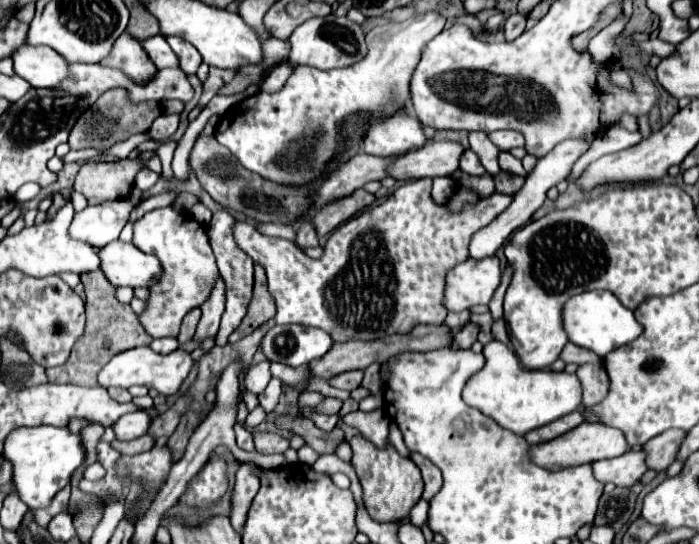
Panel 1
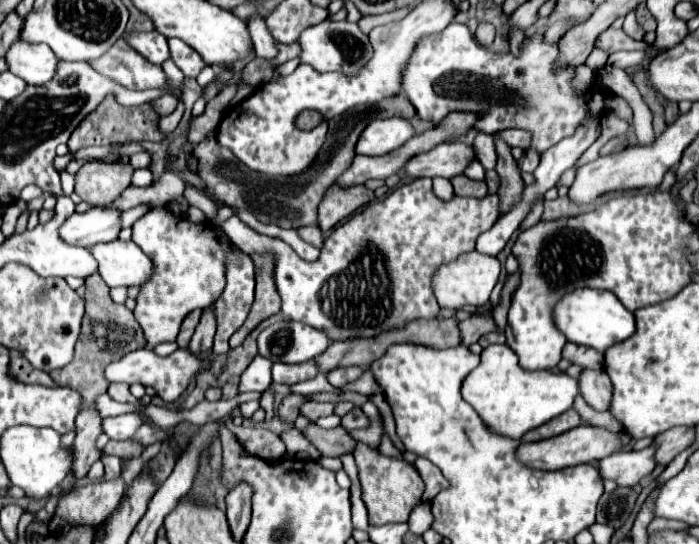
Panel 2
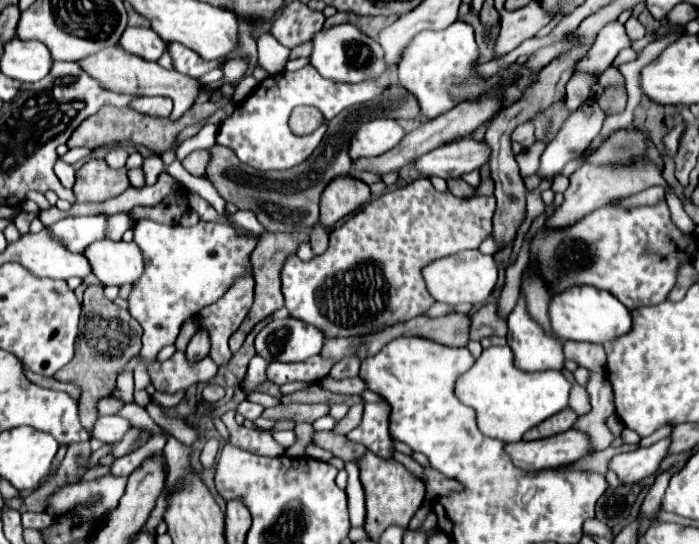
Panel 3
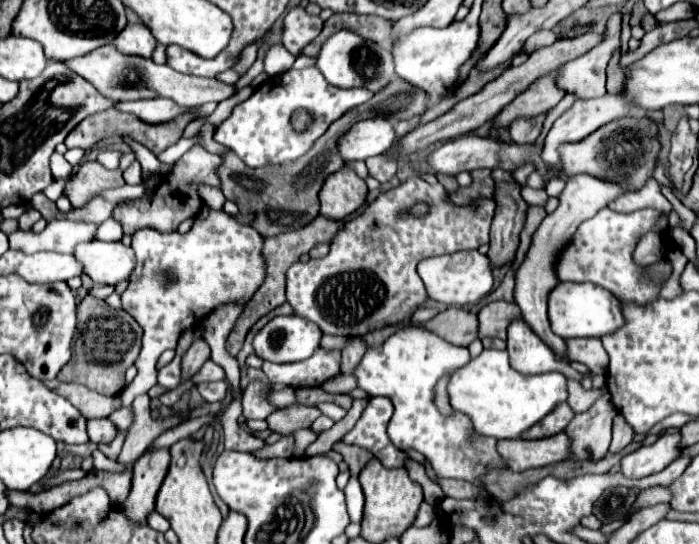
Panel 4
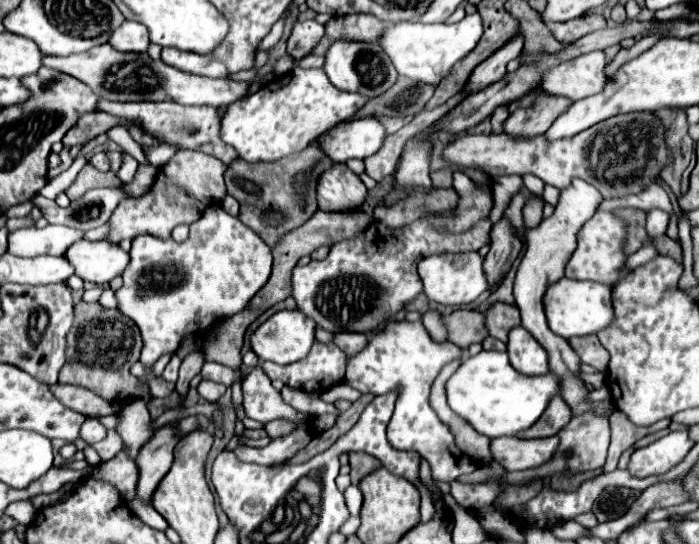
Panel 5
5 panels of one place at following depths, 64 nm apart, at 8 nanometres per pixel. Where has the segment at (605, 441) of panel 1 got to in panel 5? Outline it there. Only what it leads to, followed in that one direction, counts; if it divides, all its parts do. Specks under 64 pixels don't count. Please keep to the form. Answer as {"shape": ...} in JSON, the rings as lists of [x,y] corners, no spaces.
{"shape":[[[492,438],[490,454],[492,458],[508,472],[536,468],[542,462],[552,458],[552,452],[558,448],[558,438],[540,438],[540,440],[520,440],[520,438]]]}

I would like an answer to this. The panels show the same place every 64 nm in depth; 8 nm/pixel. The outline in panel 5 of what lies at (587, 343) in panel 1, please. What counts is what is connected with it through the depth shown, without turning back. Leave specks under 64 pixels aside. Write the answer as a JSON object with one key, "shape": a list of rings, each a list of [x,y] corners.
{"shape":[[[566,276],[560,278],[544,294],[544,314],[550,324],[550,330],[562,338],[596,334],[598,330],[606,328],[614,318],[610,294],[612,288],[608,288],[606,284],[596,284],[590,280],[572,280]]]}

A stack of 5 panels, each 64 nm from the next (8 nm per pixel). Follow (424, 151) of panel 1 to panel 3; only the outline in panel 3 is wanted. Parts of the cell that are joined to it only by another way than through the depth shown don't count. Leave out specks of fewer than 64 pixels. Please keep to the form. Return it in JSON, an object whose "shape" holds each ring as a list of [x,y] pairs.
{"shape":[[[460,138],[434,148],[416,160],[416,168],[426,176],[460,178],[466,172],[478,170],[488,162],[488,144],[472,138]]]}

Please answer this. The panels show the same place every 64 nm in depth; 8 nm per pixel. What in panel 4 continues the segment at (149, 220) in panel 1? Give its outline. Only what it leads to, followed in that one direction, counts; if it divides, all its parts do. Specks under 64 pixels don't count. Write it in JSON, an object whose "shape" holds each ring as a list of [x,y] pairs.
{"shape":[[[210,208],[210,214],[206,218],[196,218],[188,234],[162,234],[152,228],[138,230],[132,236],[132,250],[136,252],[136,272],[128,278],[128,288],[124,290],[122,308],[128,312],[144,330],[142,336],[142,350],[136,360],[138,376],[132,380],[132,384],[120,394],[122,404],[130,406],[132,400],[140,394],[146,394],[154,382],[156,382],[156,362],[164,350],[174,350],[180,334],[188,328],[198,328],[200,320],[206,318],[210,312],[224,304],[246,304],[254,292],[260,288],[260,284],[266,278],[266,264],[262,256],[262,244],[264,238],[246,224],[240,224],[234,216]]]}

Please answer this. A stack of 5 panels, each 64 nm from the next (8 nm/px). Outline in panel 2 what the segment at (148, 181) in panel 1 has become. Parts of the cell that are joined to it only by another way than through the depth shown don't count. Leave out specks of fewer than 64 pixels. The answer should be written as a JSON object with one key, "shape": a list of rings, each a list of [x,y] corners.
{"shape":[[[148,168],[144,170],[134,170],[132,174],[132,184],[134,186],[150,186],[152,184],[152,172]]]}

